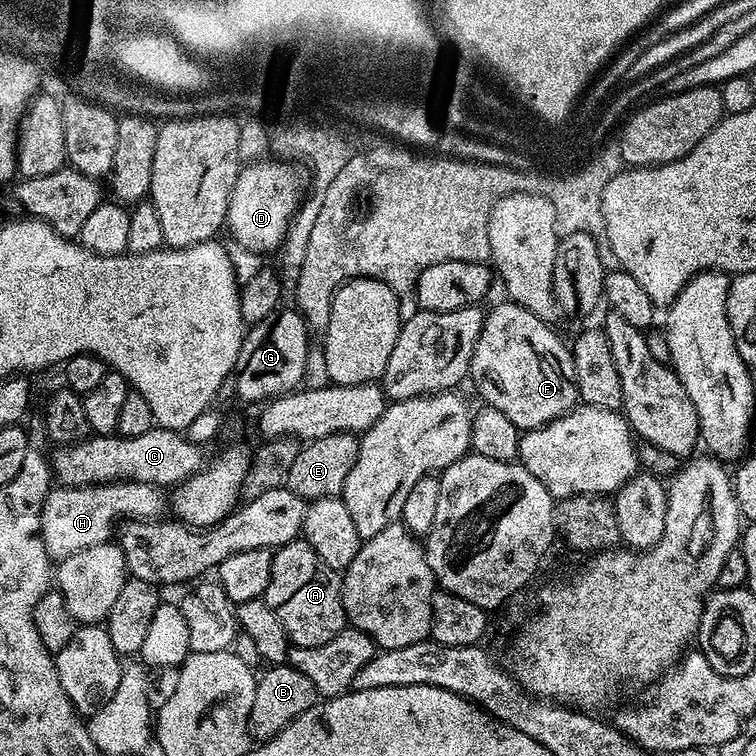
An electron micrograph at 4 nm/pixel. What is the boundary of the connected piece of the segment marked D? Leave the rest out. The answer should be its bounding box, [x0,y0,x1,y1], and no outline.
[227,158,302,254]

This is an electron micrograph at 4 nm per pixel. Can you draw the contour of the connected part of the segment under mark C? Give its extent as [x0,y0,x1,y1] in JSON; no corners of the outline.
[50,426,206,488]

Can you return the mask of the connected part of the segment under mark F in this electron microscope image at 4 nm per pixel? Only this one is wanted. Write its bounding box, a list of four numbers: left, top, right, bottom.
[470,303,578,428]

